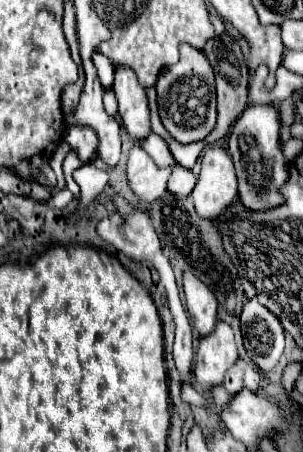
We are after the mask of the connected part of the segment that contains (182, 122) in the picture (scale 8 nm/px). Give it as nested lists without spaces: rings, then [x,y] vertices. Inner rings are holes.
[[[190,44],[180,46],[180,60],[160,72],[158,82],[158,108],[164,128],[180,144],[192,144],[204,140],[216,126],[216,88],[214,70],[206,56]]]

